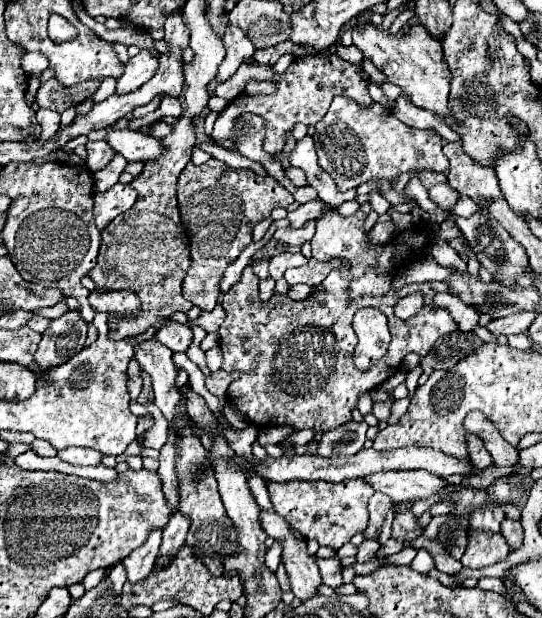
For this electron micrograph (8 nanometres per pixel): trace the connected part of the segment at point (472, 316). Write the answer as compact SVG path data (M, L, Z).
M449 293L435 295L433 303L437 307L449 309L449 313L453 315L453 319L459 323L461 331L473 331L479 325L479 313L471 305L465 305L461 299L457 299L457 297L449 295Z

